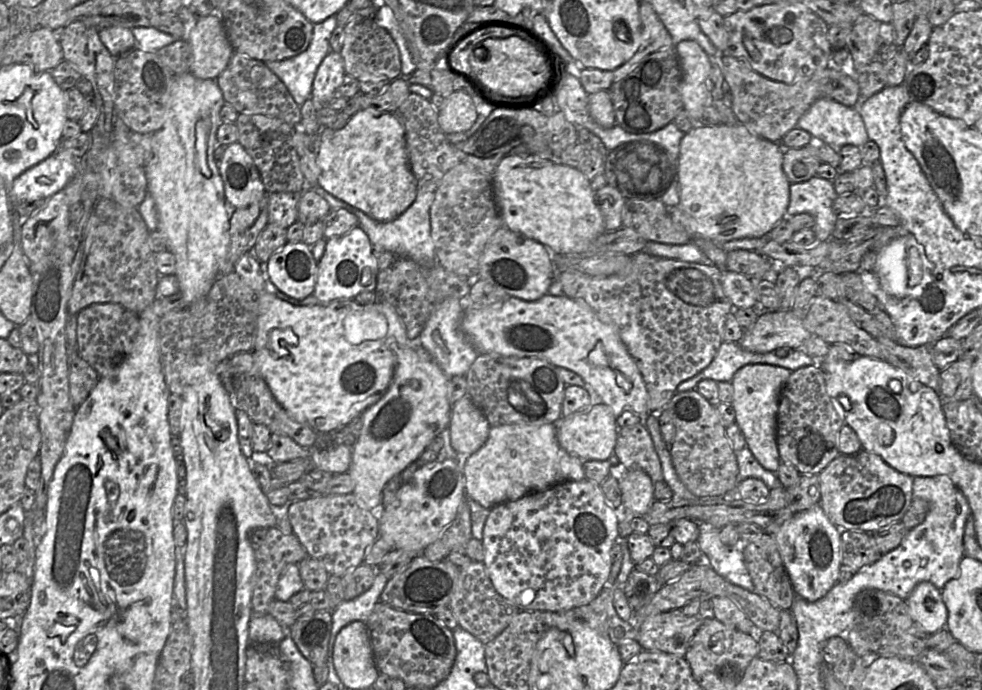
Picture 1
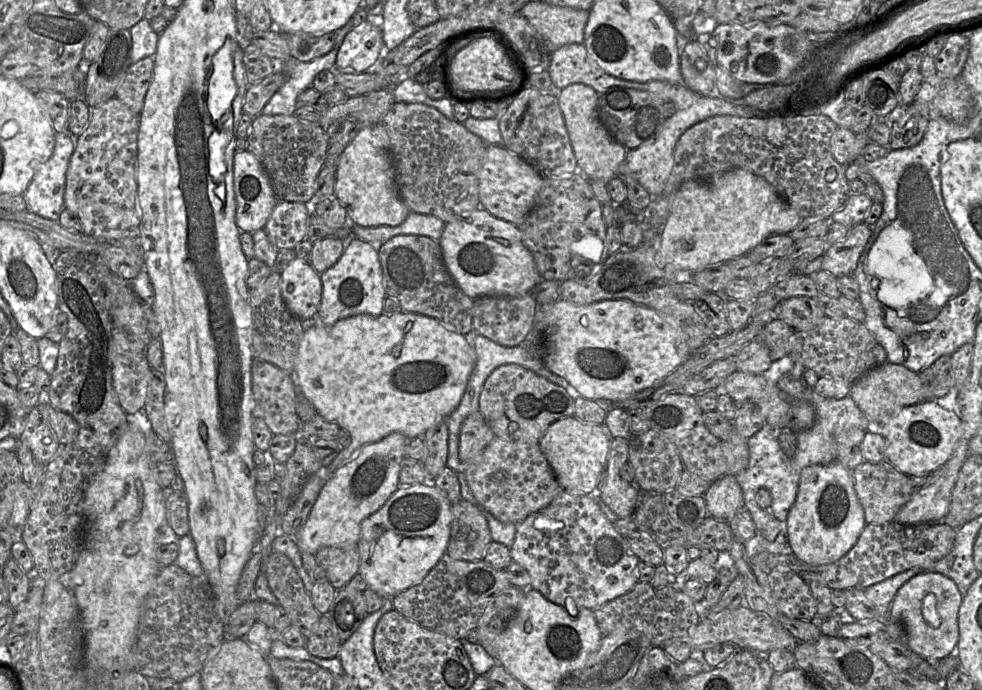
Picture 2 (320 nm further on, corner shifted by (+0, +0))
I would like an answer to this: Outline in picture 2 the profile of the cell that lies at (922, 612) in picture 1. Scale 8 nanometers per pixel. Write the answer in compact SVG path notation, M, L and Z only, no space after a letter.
M922 572L900 587L889 608L889 616L903 624L906 645L914 653L927 661L938 661L955 654L962 600L963 596L953 580L937 572Z

